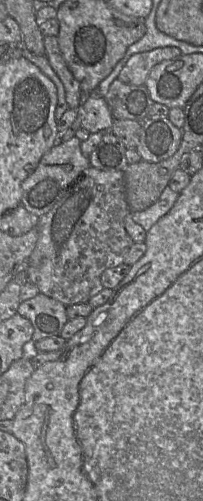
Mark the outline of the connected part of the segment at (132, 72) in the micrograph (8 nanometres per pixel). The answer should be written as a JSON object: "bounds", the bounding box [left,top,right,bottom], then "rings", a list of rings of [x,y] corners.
{"bounds":[117,47,183,85],"rings":[[[163,47],[133,54],[120,71],[117,79],[128,85],[144,85],[151,69],[155,65],[181,55],[183,53],[176,47]]]}

